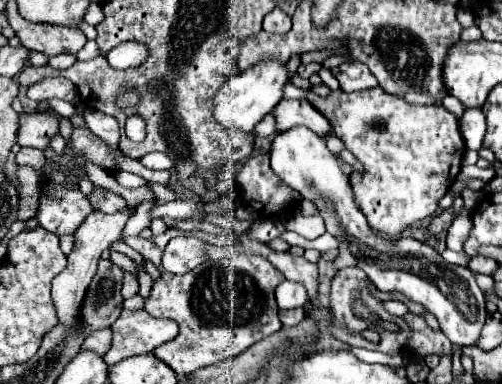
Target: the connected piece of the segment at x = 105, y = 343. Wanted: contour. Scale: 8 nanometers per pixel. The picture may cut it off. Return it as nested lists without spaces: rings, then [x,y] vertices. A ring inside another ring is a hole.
[[[105,327],[105,329],[97,329],[95,333],[89,333],[89,337],[83,341],[81,349],[91,349],[99,355],[105,355],[107,349],[111,347],[111,339],[113,339],[113,333],[111,333],[111,327]]]

